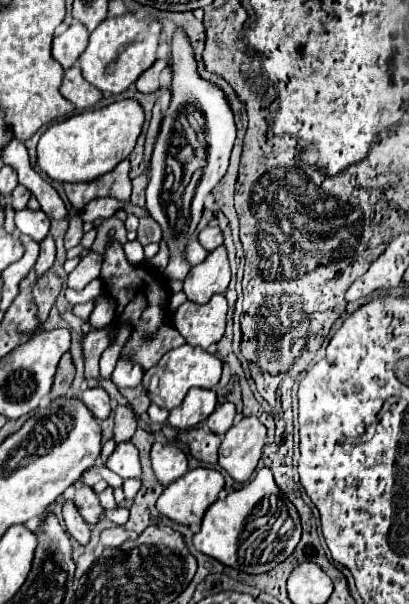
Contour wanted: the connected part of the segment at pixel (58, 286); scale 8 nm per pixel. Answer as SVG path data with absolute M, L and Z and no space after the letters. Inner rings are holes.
M48 270L46 274L42 274L42 276L38 278L38 282L34 284L32 294L34 294L34 300L36 300L36 304L38 304L40 324L46 322L48 312L50 312L50 308L54 306L58 294L60 294L60 290L62 290L62 286L64 286L64 282L62 282L62 278L60 278L54 270Z

